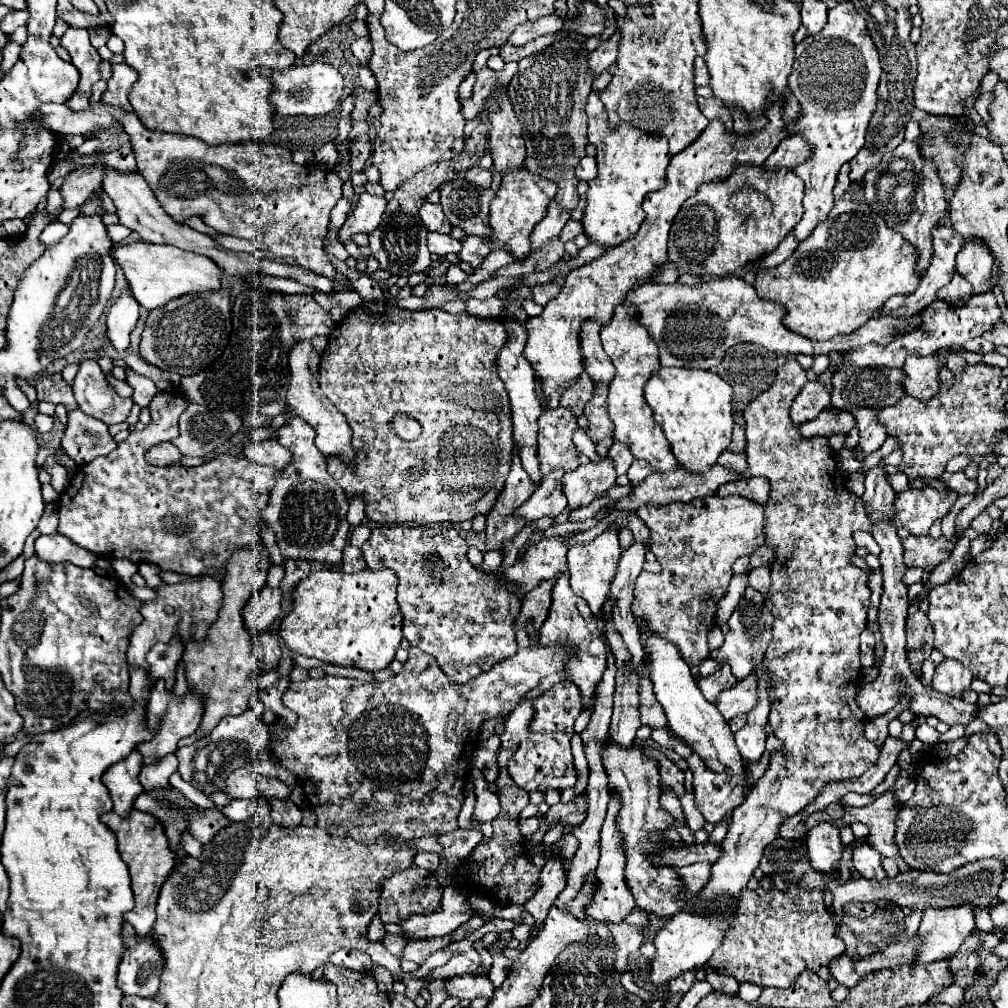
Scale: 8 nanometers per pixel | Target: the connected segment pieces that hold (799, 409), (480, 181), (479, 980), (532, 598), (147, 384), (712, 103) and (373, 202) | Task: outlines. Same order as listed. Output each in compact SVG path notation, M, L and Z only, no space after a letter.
M807 381L791 405L791 419L801 425L815 419L831 403L829 391L819 381Z
M479 167L469 169L469 171L467 171L467 179L469 179L471 183L479 185L479 187L485 187L485 189L489 189L489 187L491 187L491 181L493 181L491 171L485 171L485 169L479 169Z
M457 975L445 983L445 989L449 995L459 997L461 1001L465 999L477 999L485 997L491 999L495 987L487 975Z
M549 579L541 585L537 585L533 591L529 591L529 595L525 595L523 599L523 607L519 613L519 627L525 629L525 623L531 619L535 623L535 629L539 629L543 625L543 621L549 615L549 603L551 603L551 589L553 589L555 579Z
M127 369L127 383L133 387L133 401L139 407L147 407L153 399L153 395L159 393L155 383L143 375L137 375L133 369Z
M697 97L697 103L699 103L699 109L701 113L711 121L715 117L723 119L725 127L731 129L733 127L733 117L731 117L731 111L717 99L717 97L709 97L709 99L703 99L703 97Z
M363 193L359 197L357 205L349 211L345 225L339 229L341 243L349 241L351 235L355 235L355 233L371 233L381 223L385 205L387 205L385 197L375 197L375 195Z

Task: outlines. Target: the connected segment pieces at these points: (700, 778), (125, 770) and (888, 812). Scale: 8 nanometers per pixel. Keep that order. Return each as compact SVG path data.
M697 753L689 755L685 761L693 771L695 805L705 821L711 825L731 821L733 809L745 801L745 791L751 785L747 775L713 773Z
M133 751L127 759L111 765L103 775L103 783L113 799L113 811L121 819L129 817L129 813L133 811L133 799L137 799L137 795L141 795L143 791L141 783L137 781L139 771L141 771L141 753Z
M887 790L875 803L864 807L845 806L845 814L835 821L837 827L861 822L869 827L869 839L867 843L879 851L883 857L891 857L897 861L899 871L909 871L907 863L899 857L897 845L895 845L895 817L897 817L897 801L892 790Z

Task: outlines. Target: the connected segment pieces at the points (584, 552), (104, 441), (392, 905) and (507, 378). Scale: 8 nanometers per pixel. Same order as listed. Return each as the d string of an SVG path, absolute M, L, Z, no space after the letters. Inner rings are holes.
M609 527L603 535L595 537L591 543L577 543L569 549L567 559L569 559L569 583L571 589L583 597L589 603L589 609L593 615L597 615L607 601L607 591L613 579L613 573L617 571L617 561L619 561L621 549L619 549L619 527Z
M79 409L69 413L69 423L61 439L61 449L69 457L73 457L79 467L99 455L111 453L115 447L117 443L109 435L105 423L83 415L83 411Z
M415 869L395 873L393 879L387 879L379 897L379 917L383 923L401 925L413 915L431 915L437 911L441 893L435 895L425 889L437 889L431 873L427 877Z
M503 321L509 341L505 343L505 347L499 353L497 359L497 369L499 369L499 377L505 383L505 389L509 393L511 399L511 421L513 421L513 439L517 443L517 451L521 451L521 465L525 467L525 471L529 471L529 477L533 479L533 485L541 483L541 469L539 469L539 461L537 461L537 419L543 415L543 407L535 395L535 375L533 369L529 367L529 361L525 361L523 357L523 347L527 343L527 333L525 327L519 325L517 321Z

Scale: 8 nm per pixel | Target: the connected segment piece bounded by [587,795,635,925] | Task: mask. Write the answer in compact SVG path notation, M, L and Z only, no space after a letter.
M611 795L611 801L609 801L609 809L607 809L607 817L605 817L605 823L603 823L603 831L601 831L601 859L599 859L599 867L597 867L597 879L599 879L599 891L595 895L595 901L593 905L587 909L587 915L591 919L595 919L597 923L613 923L613 925L619 925L623 923L623 919L627 915L633 913L635 909L635 903L633 903L633 897L629 895L629 889L625 885L625 875L623 875L623 869L625 869L625 853L621 851L621 833L617 829L617 813L621 809L621 801L617 799L617 795Z

